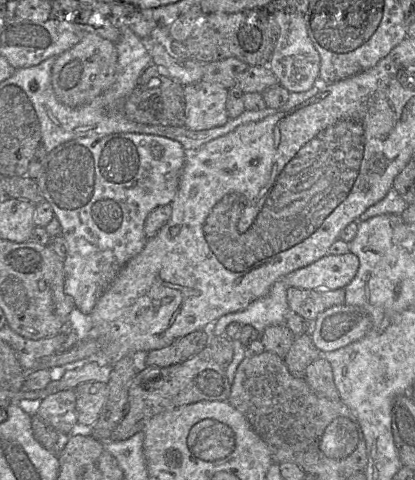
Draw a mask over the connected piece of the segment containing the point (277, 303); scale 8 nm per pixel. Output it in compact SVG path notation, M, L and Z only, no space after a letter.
M283 280L276 281L267 295L251 302L244 310L228 313L208 324L202 330L211 335L224 335L226 327L236 322L250 325L261 334L266 327L285 324L291 312L287 303L288 286Z

